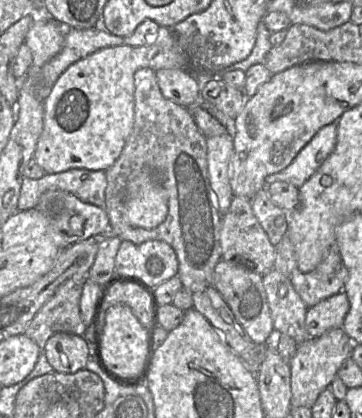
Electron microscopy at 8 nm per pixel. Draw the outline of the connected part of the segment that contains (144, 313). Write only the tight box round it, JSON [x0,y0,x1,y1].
[94,283,156,333]

